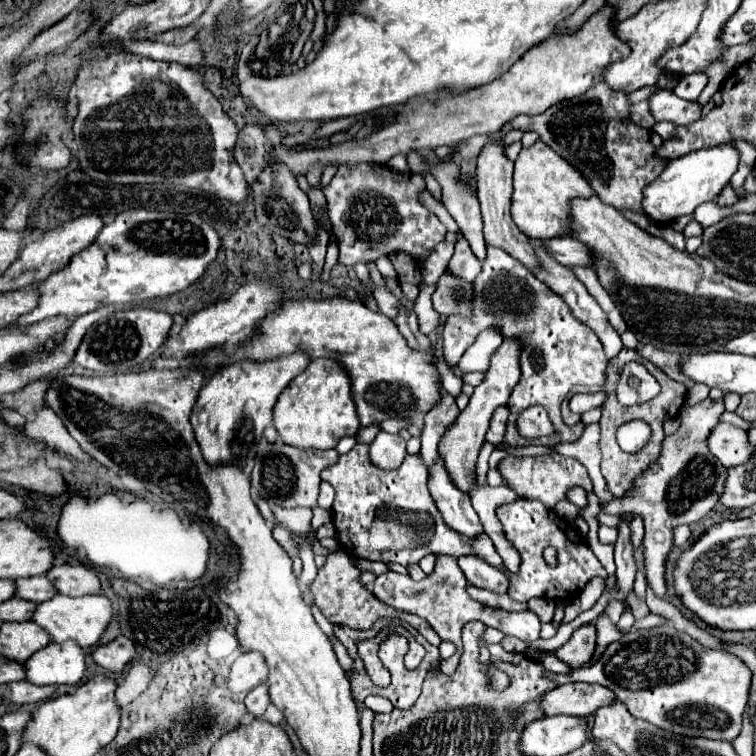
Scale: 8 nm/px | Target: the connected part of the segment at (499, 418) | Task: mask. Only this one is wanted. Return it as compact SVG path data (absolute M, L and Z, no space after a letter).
M500 406L494 410L492 418L490 418L490 428L488 428L488 436L486 440L490 444L500 444L504 440L504 432L506 432L506 420L508 420L508 406Z

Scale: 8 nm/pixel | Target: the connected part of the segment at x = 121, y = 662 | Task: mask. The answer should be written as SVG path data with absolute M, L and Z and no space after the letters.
M118 636L114 642L106 644L106 646L98 646L92 654L94 662L106 670L110 670L112 674L122 674L124 668L134 660L136 650L130 638L126 636Z

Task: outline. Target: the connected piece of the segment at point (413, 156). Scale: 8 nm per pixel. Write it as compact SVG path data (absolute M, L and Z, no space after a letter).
M411 152L407 156L407 162L411 172L430 172L429 165L423 160L422 156L418 152Z

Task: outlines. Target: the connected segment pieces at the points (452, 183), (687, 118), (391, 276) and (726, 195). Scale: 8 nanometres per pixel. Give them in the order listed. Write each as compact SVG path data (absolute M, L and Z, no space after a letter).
M428 154L426 160L432 164L432 174L442 186L442 202L446 210L458 222L474 256L478 256L478 260L484 260L486 244L482 238L482 216L476 192L472 192L472 188L466 188L464 184L458 184L456 162L440 162L440 158L436 158L434 154Z
M658 90L650 98L650 108L656 122L666 120L676 126L686 126L702 116L702 106L698 102L682 100L672 90Z
M378 258L376 260L376 268L380 270L380 274L386 280L398 280L398 274L396 274L396 270L394 270L394 266L392 266L392 262L388 258Z
M728 184L722 192L720 192L720 196L718 196L718 206L732 206L732 204L736 204L738 202L738 196L736 196L736 192L732 190L732 186Z

